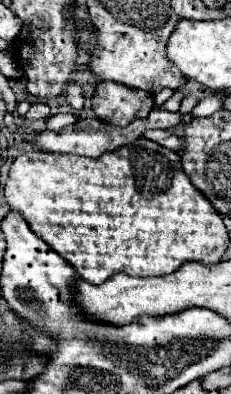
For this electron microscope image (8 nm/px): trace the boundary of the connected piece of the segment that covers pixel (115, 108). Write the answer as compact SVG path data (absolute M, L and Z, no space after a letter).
M102 81L100 85L96 85L92 101L94 101L92 109L98 119L120 127L126 127L128 123L132 123L132 119L146 117L154 107L152 95L140 89L118 85L114 81Z

